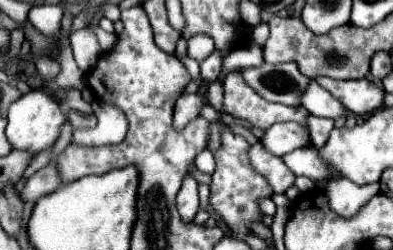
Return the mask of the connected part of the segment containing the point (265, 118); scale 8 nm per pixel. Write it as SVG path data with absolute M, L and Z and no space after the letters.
M233 71L227 75L225 83L225 111L233 117L241 117L251 121L259 129L269 129L273 123L281 121L295 121L295 123L305 123L307 111L301 111L301 107L287 107L281 103L269 103L261 99L251 87L245 87L241 83L241 73Z

